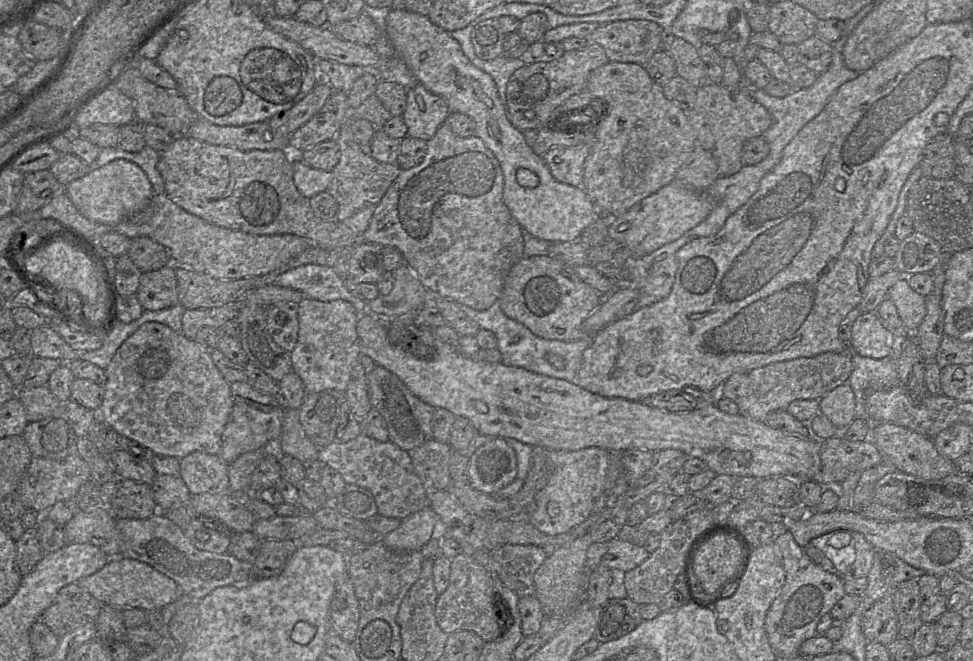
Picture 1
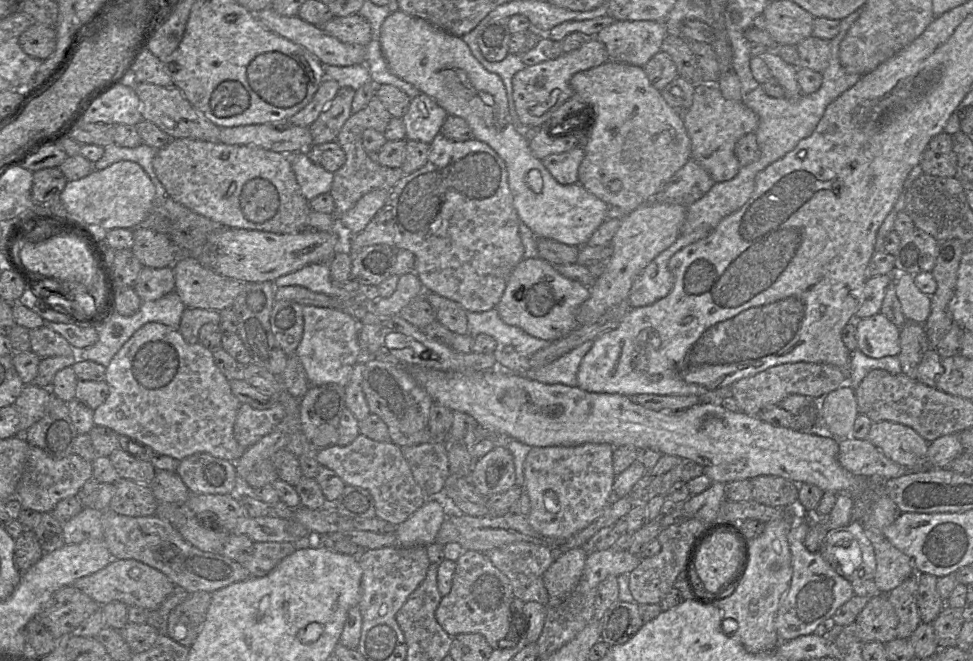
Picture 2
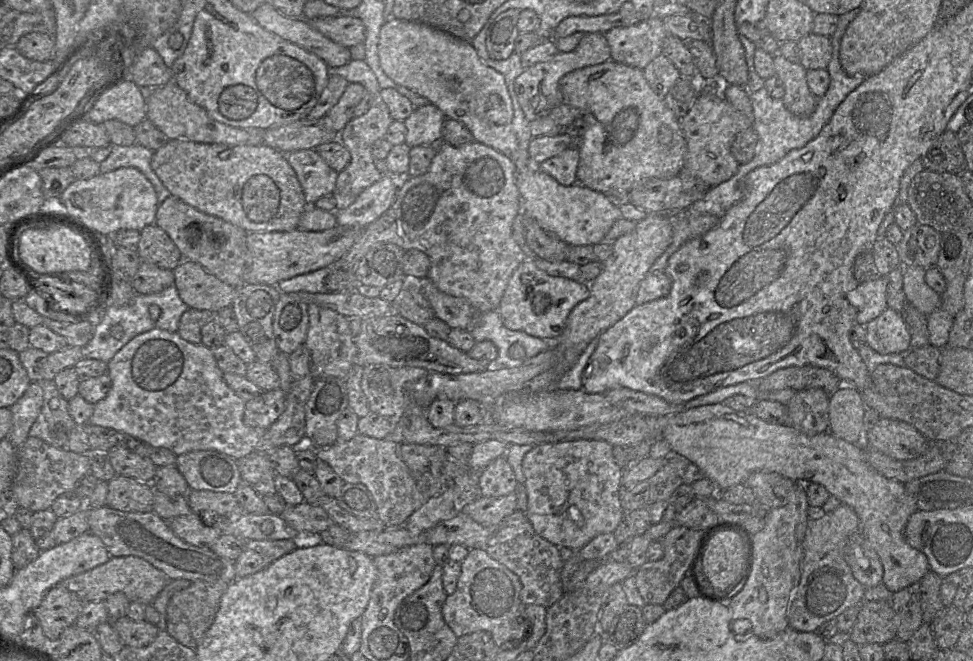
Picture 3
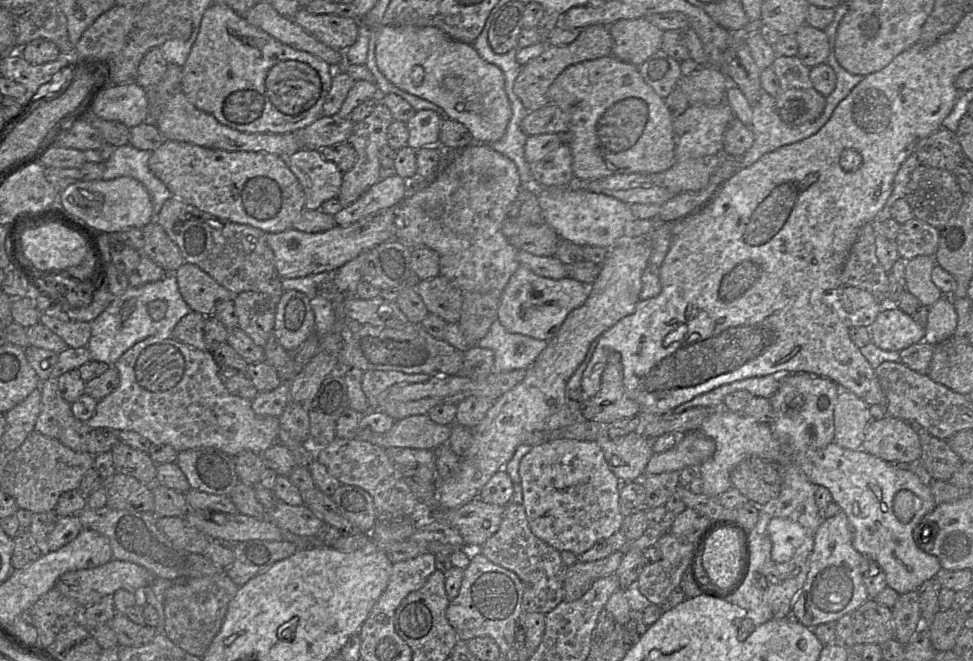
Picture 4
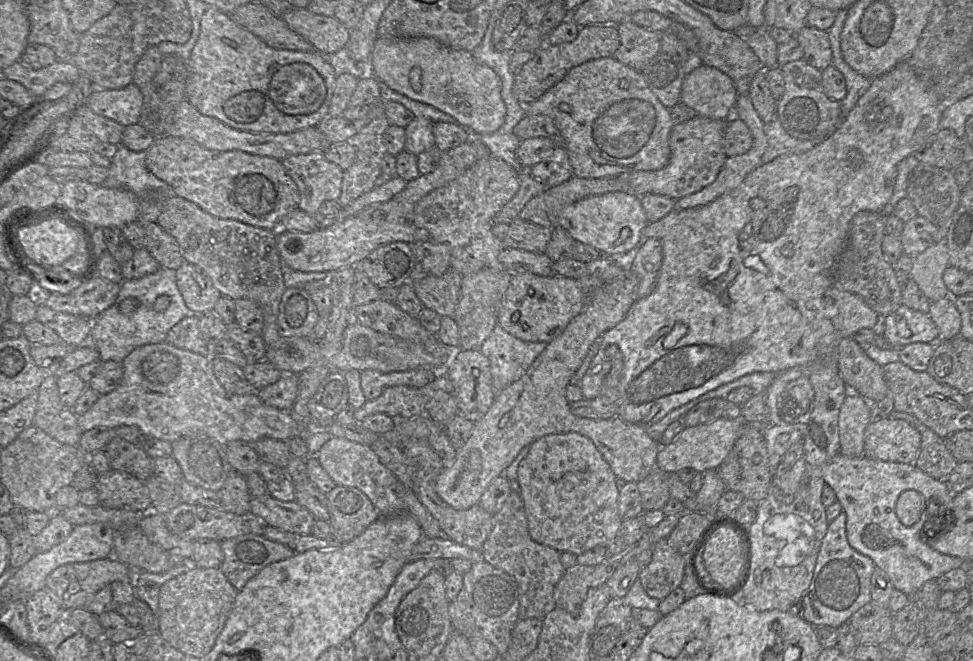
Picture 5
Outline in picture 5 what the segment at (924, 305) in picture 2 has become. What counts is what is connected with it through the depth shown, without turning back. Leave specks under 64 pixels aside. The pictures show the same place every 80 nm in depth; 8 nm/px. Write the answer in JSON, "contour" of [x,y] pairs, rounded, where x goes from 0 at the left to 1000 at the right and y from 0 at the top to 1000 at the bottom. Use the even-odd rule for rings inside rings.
{"contour":[[[970,360],[938,390],[935,421],[957,457],[961,457],[979,446],[969,425],[969,413],[974,404],[975,381]]]}

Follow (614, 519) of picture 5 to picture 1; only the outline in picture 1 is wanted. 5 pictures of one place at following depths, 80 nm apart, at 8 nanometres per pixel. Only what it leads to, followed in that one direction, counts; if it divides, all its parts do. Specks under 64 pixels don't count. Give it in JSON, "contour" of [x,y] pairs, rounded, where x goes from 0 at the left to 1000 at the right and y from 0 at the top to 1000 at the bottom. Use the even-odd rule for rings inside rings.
{"contour":[[[616,676],[593,682],[562,681],[562,690],[569,702],[569,714],[561,735],[550,750],[551,773],[545,779],[545,791],[562,809],[571,811],[583,806],[604,785],[612,758],[621,744],[627,685]]]}

